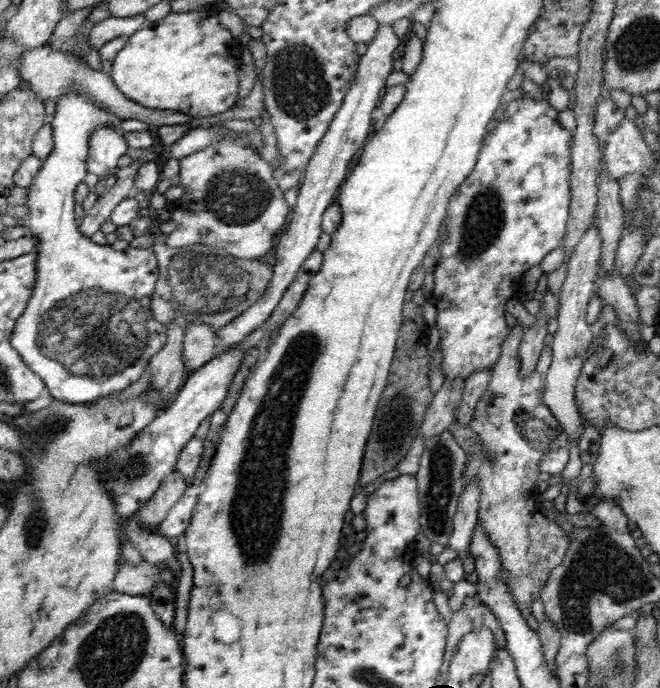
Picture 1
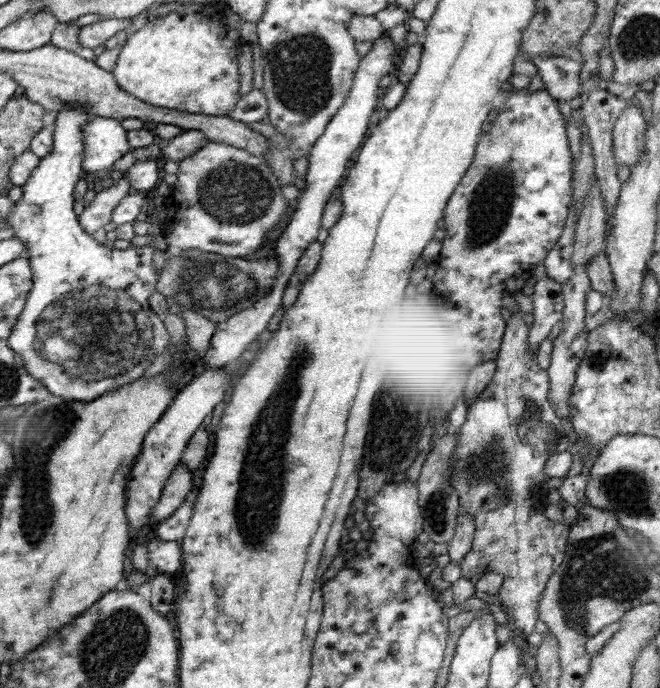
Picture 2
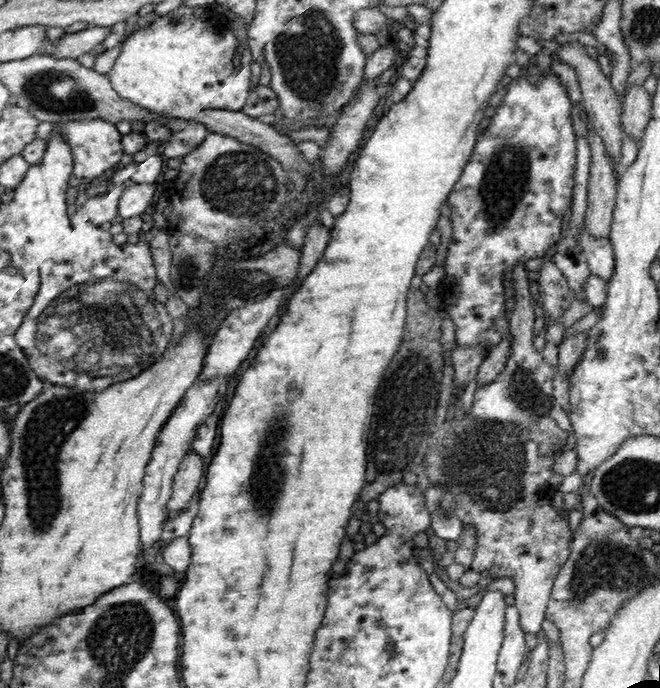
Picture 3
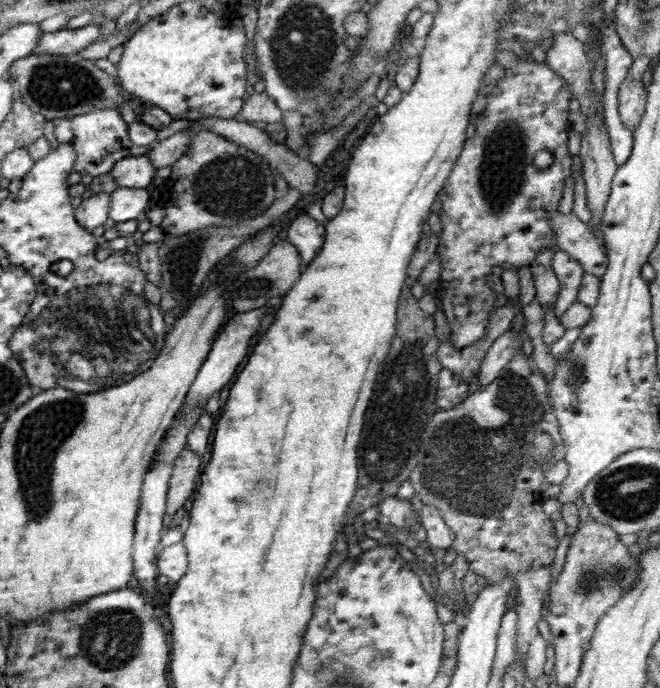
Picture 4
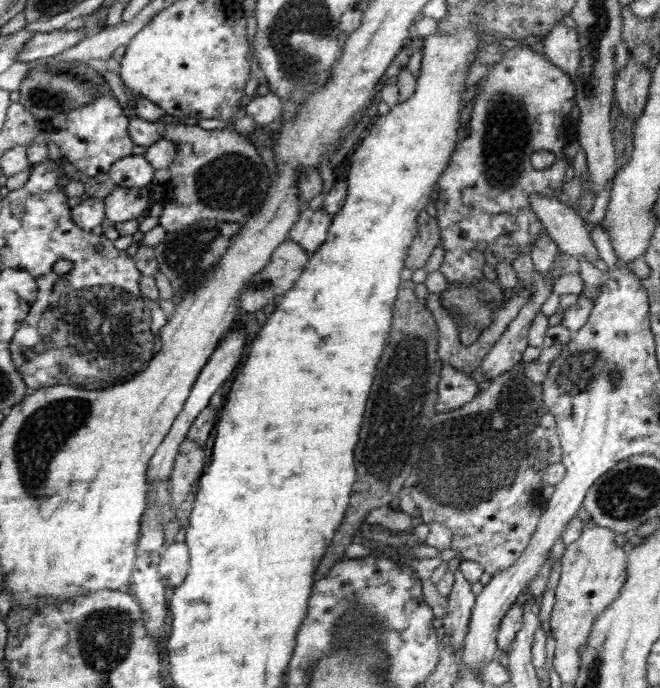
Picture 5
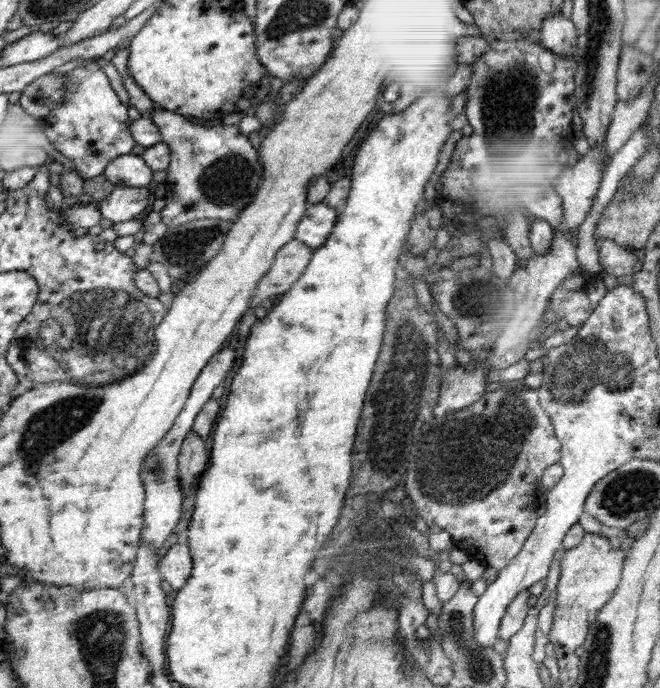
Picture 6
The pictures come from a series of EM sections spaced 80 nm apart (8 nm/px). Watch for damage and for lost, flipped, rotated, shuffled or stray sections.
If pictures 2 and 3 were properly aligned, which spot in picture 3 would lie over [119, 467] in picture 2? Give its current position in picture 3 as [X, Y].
[125, 461]

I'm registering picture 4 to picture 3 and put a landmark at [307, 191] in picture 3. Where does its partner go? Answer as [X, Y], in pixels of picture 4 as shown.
[301, 197]

